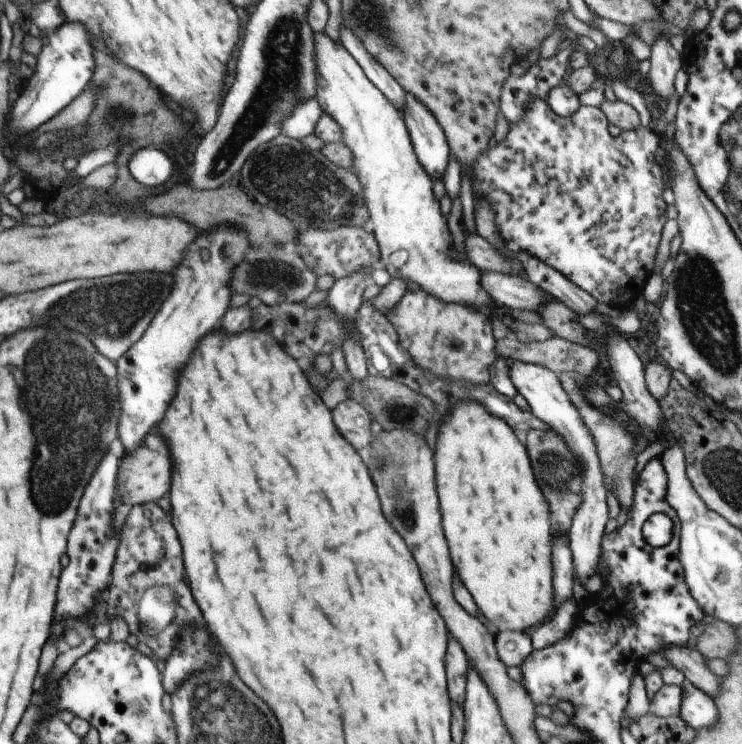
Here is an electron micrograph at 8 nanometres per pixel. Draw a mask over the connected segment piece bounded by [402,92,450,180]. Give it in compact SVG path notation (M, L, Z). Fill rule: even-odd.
M405 93L402 108L404 124L420 164L429 176L443 180L450 151L436 117L411 93Z

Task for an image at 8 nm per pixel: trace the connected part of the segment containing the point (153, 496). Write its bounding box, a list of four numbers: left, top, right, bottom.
[117,434,173,505]

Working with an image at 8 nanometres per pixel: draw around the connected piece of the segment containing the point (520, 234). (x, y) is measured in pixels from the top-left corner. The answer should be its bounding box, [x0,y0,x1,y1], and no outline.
[472,96,666,309]

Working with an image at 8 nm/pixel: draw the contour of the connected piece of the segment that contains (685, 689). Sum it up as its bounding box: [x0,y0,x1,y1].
[679,680,717,728]

